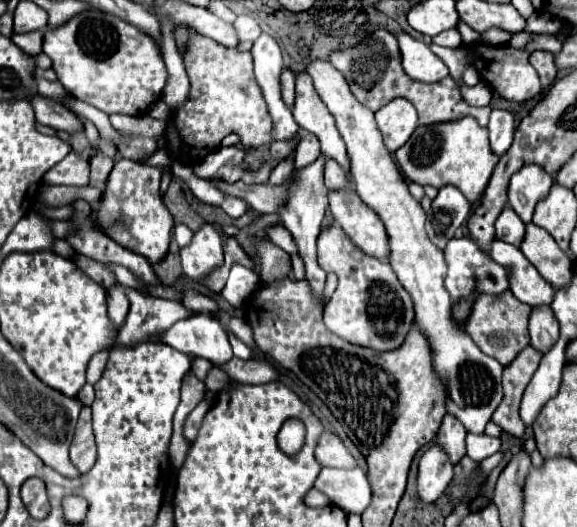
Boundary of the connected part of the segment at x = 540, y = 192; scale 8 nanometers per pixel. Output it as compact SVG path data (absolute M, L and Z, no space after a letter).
M524 165L512 175L508 185L508 203L524 223L532 219L536 203L548 195L552 183L552 177L540 169L540 165Z

